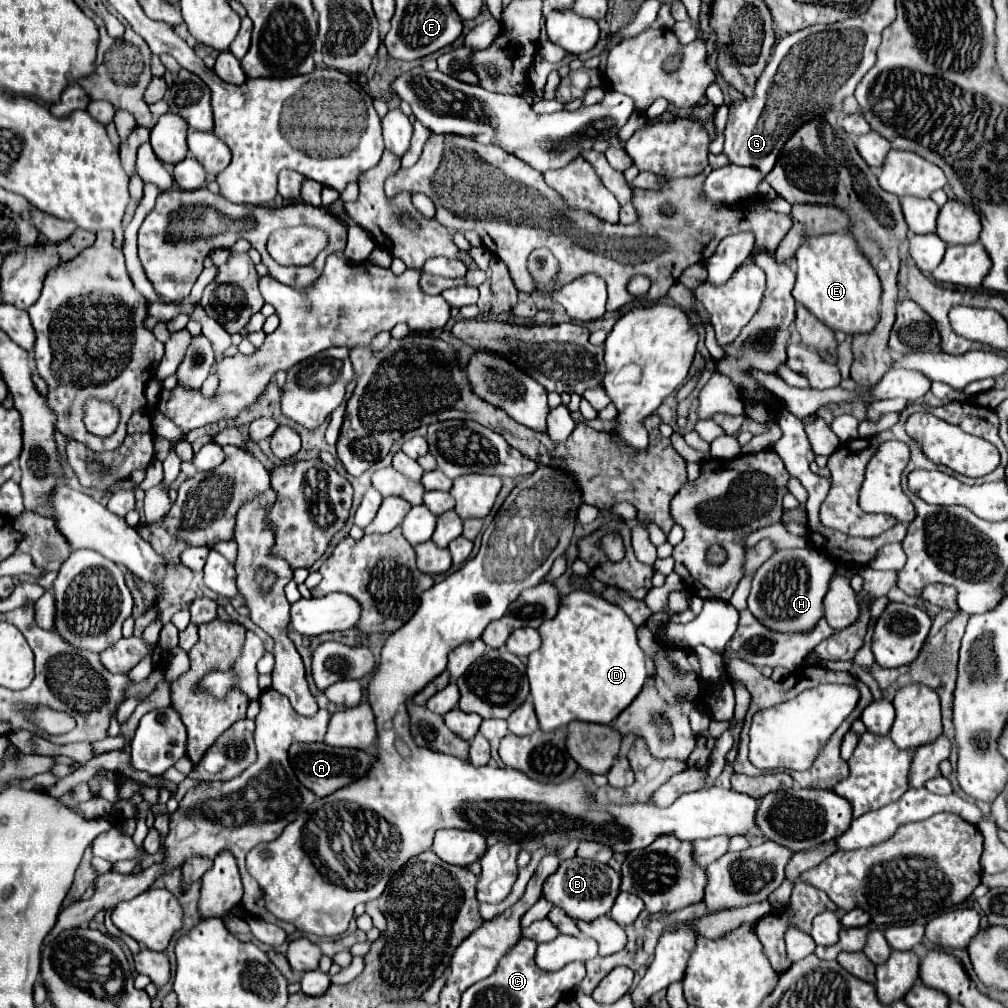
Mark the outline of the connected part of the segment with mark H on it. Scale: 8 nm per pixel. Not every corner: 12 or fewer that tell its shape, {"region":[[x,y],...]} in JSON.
{"region":[[775,551],[755,573],[749,611],[771,631],[813,631],[835,563]]}

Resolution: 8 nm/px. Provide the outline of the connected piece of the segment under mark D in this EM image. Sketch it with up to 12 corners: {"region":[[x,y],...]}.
{"region":[[571,591],[527,677],[543,731],[609,725],[645,685],[637,627]]}

